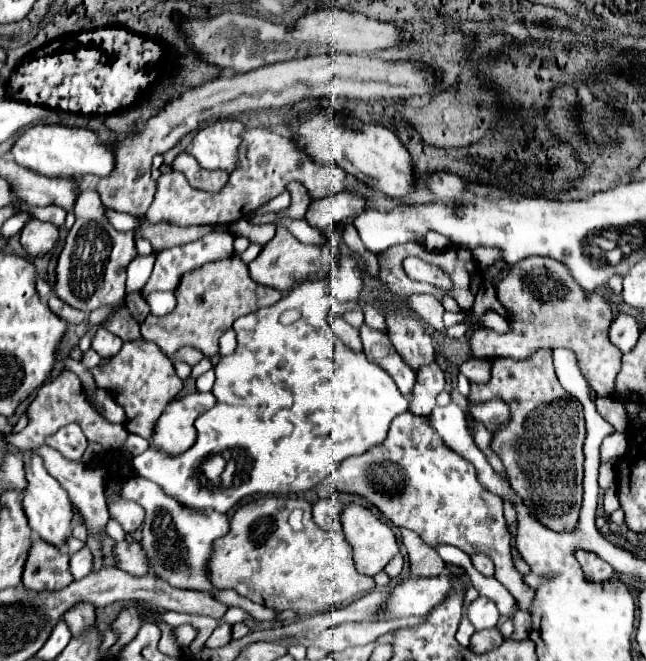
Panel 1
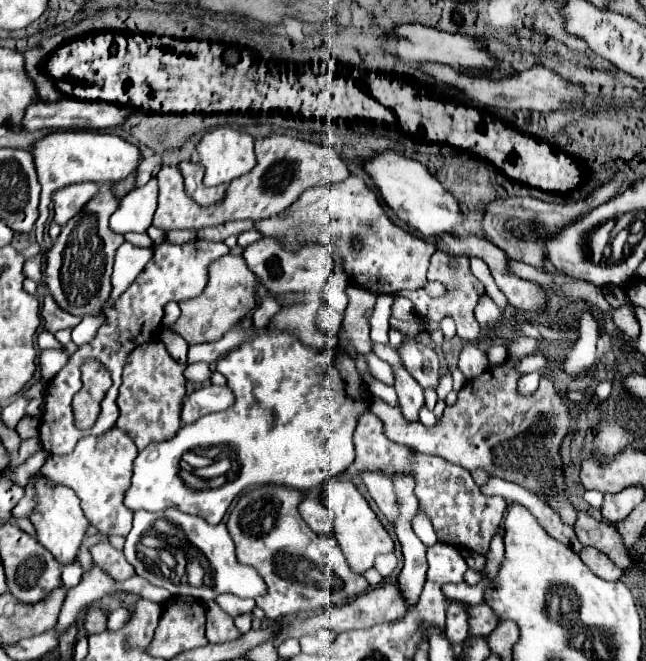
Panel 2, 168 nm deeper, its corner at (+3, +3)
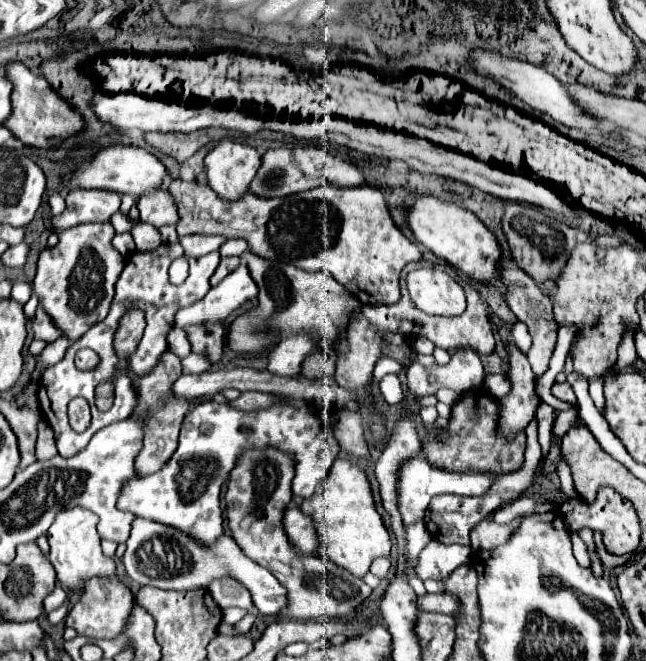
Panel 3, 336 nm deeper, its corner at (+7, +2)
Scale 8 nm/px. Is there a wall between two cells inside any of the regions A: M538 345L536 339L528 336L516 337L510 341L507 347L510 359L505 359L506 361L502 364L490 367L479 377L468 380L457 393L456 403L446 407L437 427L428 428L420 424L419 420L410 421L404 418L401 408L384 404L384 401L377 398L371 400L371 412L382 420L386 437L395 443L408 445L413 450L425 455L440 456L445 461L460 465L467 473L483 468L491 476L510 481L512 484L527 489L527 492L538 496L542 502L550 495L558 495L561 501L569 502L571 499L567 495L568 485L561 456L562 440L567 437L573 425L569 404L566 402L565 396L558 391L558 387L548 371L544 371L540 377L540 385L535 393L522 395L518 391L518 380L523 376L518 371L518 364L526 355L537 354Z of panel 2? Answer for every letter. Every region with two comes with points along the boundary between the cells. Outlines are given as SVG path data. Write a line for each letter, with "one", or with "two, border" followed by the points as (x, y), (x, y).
A: one

